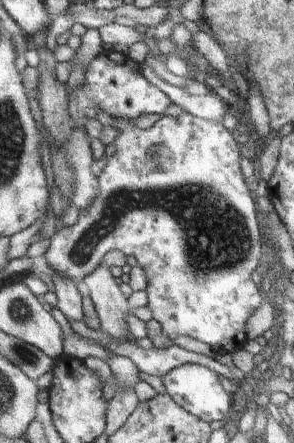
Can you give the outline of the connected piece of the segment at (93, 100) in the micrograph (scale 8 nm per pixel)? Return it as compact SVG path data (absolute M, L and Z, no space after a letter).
M106 51L101 54L91 68L86 72L86 83L77 89L70 89L70 108L75 127L86 130L87 122L96 119L99 112L111 115L113 118L135 119L144 114L167 115L167 110L175 104L163 90L155 88L141 72L141 66L129 58L127 54Z

